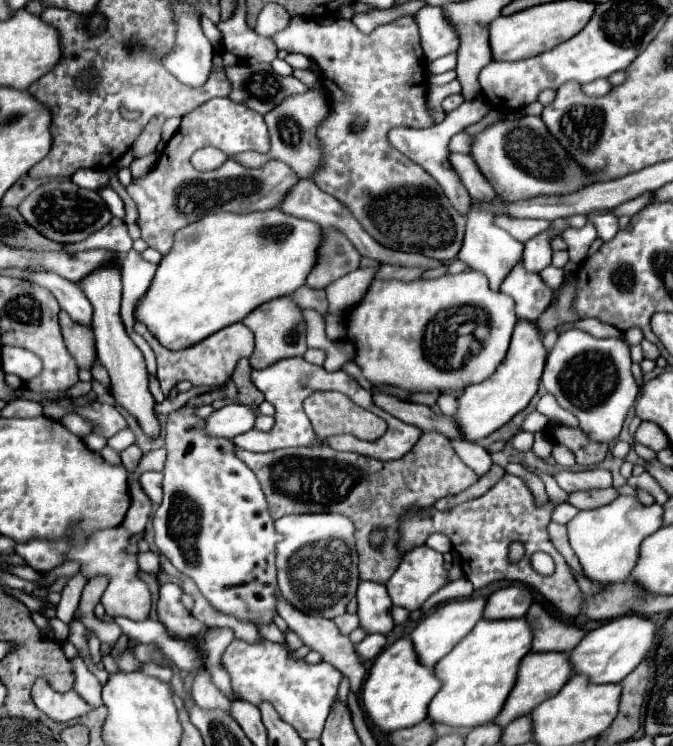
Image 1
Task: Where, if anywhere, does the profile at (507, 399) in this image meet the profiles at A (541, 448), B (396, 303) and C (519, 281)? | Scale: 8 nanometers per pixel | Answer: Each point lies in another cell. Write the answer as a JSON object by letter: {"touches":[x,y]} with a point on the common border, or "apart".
{"A":"apart","B":{"touches":[500,361]},"C":{"touches":[527,319]}}

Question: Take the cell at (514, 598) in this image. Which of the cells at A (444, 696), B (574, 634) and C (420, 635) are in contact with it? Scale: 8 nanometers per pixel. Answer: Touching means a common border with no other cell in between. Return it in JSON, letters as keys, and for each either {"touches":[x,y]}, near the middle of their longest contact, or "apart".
{"A":{"touches":[503,618]},"B":{"touches":[529,608]},"C":{"touches":[484,607]}}

